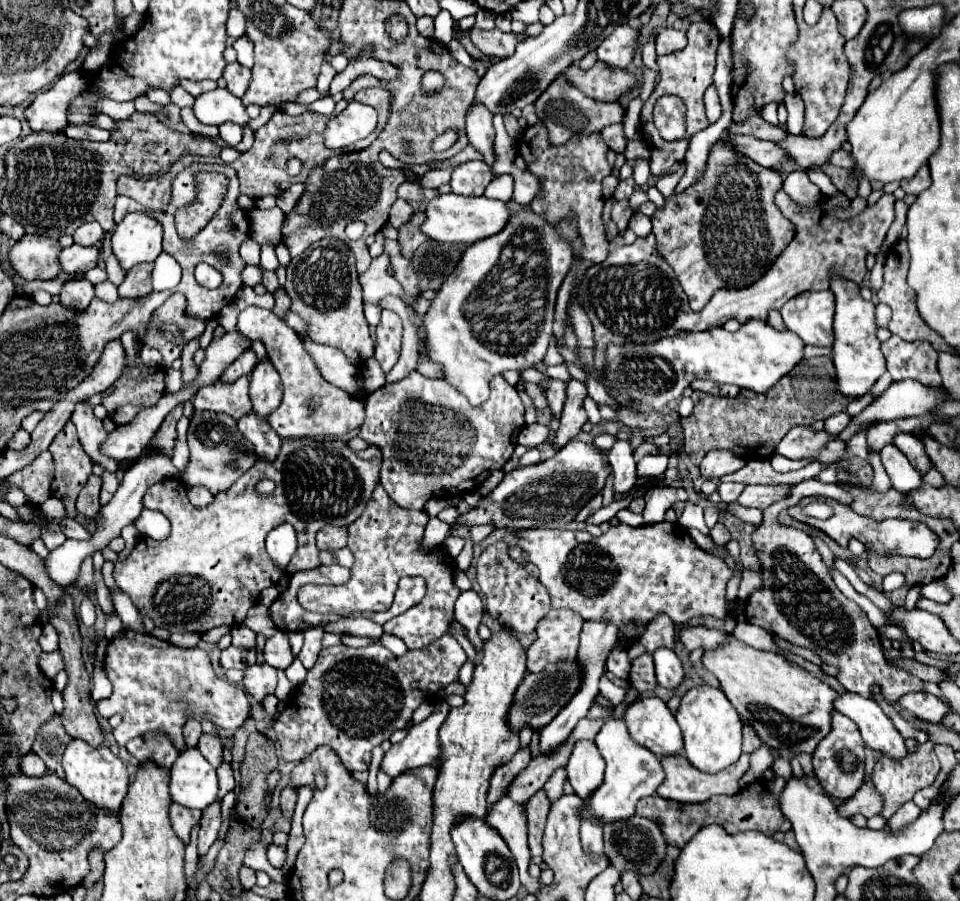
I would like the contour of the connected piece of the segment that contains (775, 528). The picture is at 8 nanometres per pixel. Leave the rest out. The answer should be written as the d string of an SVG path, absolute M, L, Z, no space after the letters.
M812 477L796 485L786 501L774 503L774 507L766 509L762 525L752 533L752 543L762 563L762 587L746 599L744 615L748 623L754 623L794 645L802 645L806 649L816 651L826 665L838 667L836 679L842 683L844 689L860 693L864 697L882 697L888 703L896 703L908 691L926 691L932 695L942 695L936 683L924 683L914 675L908 675L906 671L888 667L882 655L878 629L872 627L864 609L848 597L844 597L842 591L834 585L810 535L806 535L800 529L792 529L778 523L778 511L796 505L798 499L802 499L804 495L826 495L830 499L836 499L838 503L848 505L854 499L842 487L826 485Z

